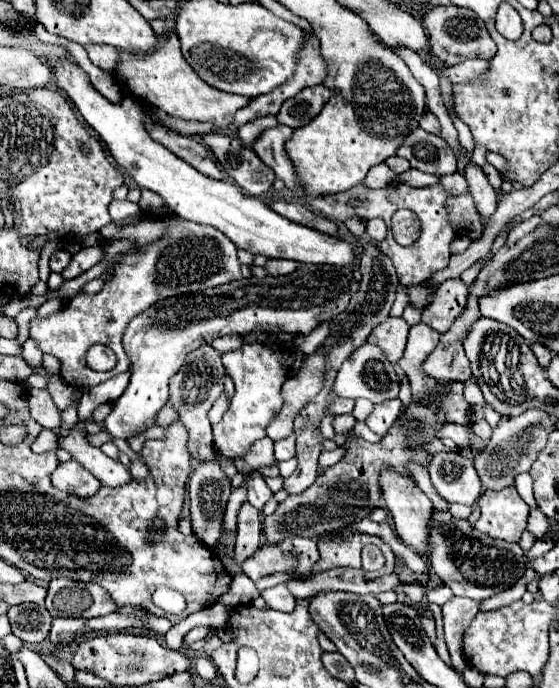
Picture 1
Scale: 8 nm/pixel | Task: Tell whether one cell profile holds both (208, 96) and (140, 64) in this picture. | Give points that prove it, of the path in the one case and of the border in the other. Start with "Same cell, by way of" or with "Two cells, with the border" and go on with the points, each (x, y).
Same cell, by way of (172, 82)

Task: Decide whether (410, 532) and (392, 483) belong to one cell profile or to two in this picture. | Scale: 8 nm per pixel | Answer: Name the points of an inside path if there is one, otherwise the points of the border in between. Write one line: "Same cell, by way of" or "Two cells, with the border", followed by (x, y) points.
Same cell, by way of (396, 508)

